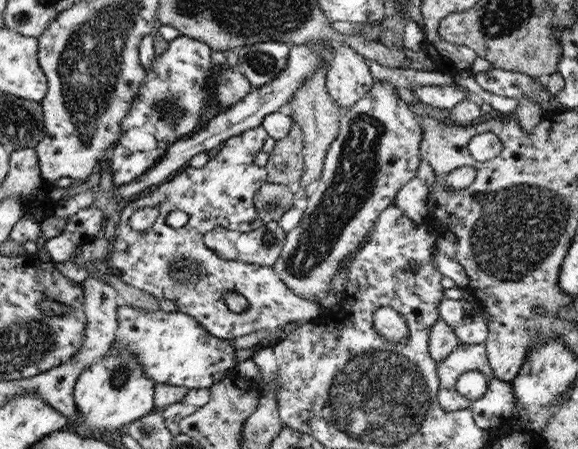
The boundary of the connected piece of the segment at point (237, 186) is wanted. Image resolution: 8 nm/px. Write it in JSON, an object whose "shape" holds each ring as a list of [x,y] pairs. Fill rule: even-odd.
{"shape":[[[262,125],[232,136],[223,143],[221,150],[213,158],[210,158],[202,168],[188,165],[176,176],[161,183],[153,192],[140,199],[130,200],[121,206],[122,213],[117,228],[119,238],[115,242],[115,250],[111,256],[111,260],[113,260],[111,264],[120,273],[120,279],[133,288],[149,292],[159,302],[163,299],[175,302],[177,310],[194,316],[217,339],[231,341],[259,330],[275,332],[291,322],[316,321],[317,315],[319,315],[320,306],[295,295],[291,288],[287,287],[287,284],[278,277],[274,266],[259,266],[251,264],[251,261],[232,261],[231,258],[225,260],[225,258],[219,258],[217,252],[207,248],[204,243],[204,234],[217,226],[232,231],[251,232],[257,230],[264,223],[259,218],[259,213],[253,204],[253,197],[263,184],[270,181],[269,170],[259,166],[259,162],[255,162],[255,158],[259,158],[259,150],[263,150],[263,143],[267,138],[269,135]],[[145,206],[156,207],[159,216],[153,226],[146,231],[135,231],[129,226],[128,219],[133,212]],[[173,210],[181,210],[188,214],[188,222],[185,226],[173,229],[165,223],[165,218]],[[231,291],[239,292],[239,295],[247,300],[249,308],[243,310],[241,314],[235,313],[226,306],[225,297]]]}

